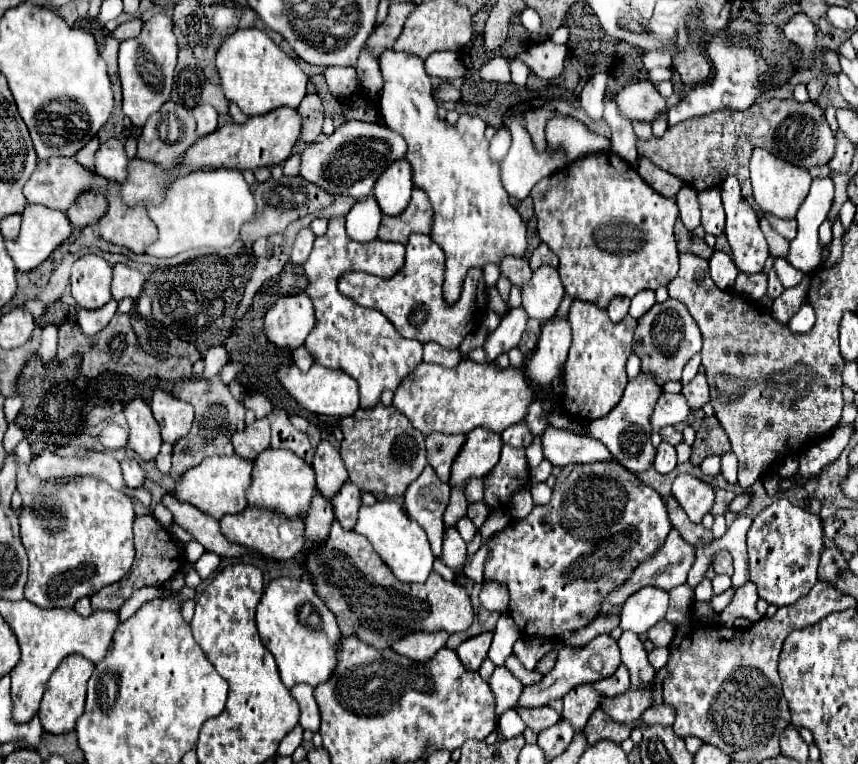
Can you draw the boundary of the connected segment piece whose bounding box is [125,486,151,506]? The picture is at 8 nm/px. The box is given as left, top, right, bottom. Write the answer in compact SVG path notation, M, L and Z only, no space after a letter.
M126 487L125 494L131 498L137 498L141 501L145 506L149 506L151 504L151 494L150 492L143 487L131 489Z

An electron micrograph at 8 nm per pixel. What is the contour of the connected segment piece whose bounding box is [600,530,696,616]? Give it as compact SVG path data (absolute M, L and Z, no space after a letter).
M670 530L666 542L664 542L652 556L644 558L644 560L634 568L634 572L630 574L630 578L628 578L620 588L612 590L612 592L604 598L604 602L600 604L600 616L618 614L620 608L622 608L622 604L626 602L626 598L628 598L630 594L638 592L638 590L644 588L644 586L656 586L656 588L662 588L662 590L672 590L674 586L684 584L684 582L686 582L686 576L688 576L688 572L690 572L690 568L692 568L692 564L694 564L694 560L696 560L696 548L694 548L692 544L688 544L688 542L680 536L678 530Z

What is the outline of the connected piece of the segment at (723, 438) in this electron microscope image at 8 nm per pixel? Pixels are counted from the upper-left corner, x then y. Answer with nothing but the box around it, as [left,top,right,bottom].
[690,416,730,464]

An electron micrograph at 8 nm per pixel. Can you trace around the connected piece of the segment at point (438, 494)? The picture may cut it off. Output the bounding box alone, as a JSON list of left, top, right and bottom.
[404,468,450,556]

